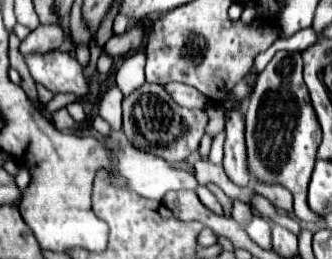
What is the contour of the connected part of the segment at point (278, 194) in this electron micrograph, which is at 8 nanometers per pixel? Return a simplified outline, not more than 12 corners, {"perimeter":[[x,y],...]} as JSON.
{"perimeter":[[257,178],[249,182],[257,194],[271,204],[293,210],[291,192],[279,184],[265,184]]}

